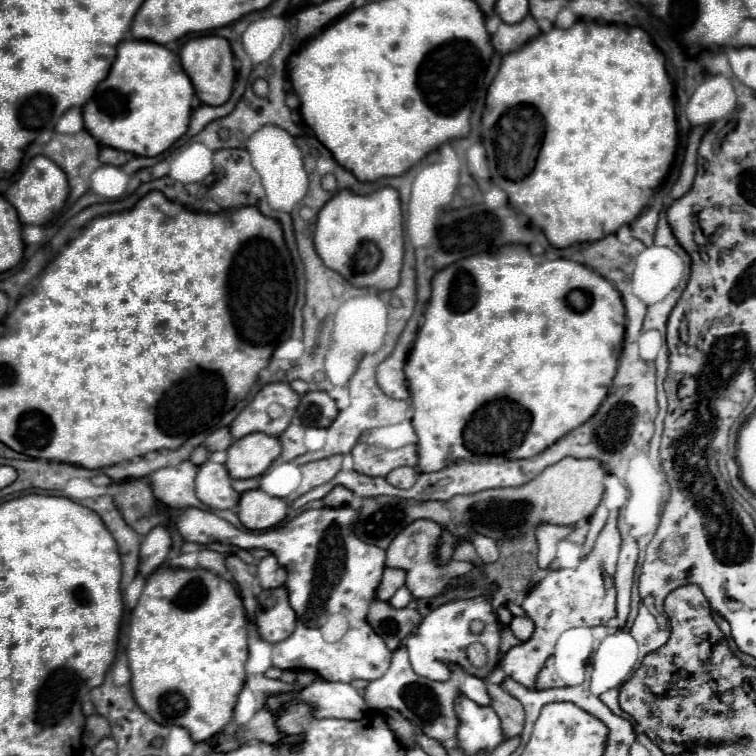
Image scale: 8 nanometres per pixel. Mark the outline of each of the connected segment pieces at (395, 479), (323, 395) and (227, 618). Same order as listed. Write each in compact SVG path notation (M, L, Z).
M410 466L394 468L394 470L386 476L386 480L388 480L390 484L398 486L398 488L412 488L414 482L416 482L416 478L418 478L418 474L416 474L416 470L410 468Z
M312 390L300 398L298 416L306 426L328 428L336 420L338 408L336 408L336 402L328 396L328 392Z
M166 564L160 566L154 574L150 574L150 578L146 580L146 586L144 586L144 592L136 604L136 608L132 611L129 622L129 640L128 650L128 668L132 666L132 680L130 680L130 686L132 686L132 692L134 692L134 700L136 704L146 712L146 714L160 714L160 722L166 720L166 724L174 724L174 726L182 726L190 732L192 740L198 744L198 742L206 742L210 740L212 736L220 734L224 730L224 726L232 724L234 722L234 706L236 706L236 700L238 700L238 694L244 686L244 678L246 678L246 672L244 672L244 664L248 660L248 632L246 632L246 610L244 610L244 604L242 604L242 598L236 594L234 586L228 582L228 580L222 580L220 576L216 576L214 572L206 572L202 568L196 568L196 570L174 570L174 568L168 568Z

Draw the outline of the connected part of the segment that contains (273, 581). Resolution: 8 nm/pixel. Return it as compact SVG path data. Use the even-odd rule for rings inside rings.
M266 556L260 560L258 568L256 568L256 578L260 582L262 588L278 588L286 582L286 568L278 564L276 556Z

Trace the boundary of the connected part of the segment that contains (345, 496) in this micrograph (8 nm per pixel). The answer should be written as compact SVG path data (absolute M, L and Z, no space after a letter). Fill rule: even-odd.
M334 486L326 496L324 496L324 504L330 508L338 508L338 506L346 506L352 500L352 492L344 486Z

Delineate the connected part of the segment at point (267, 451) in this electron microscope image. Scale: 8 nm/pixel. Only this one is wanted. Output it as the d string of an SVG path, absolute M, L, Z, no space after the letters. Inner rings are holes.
M254 432L228 448L226 468L230 478L258 478L280 456L280 442L274 436Z

